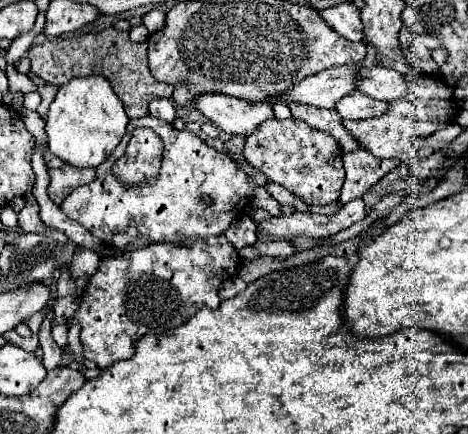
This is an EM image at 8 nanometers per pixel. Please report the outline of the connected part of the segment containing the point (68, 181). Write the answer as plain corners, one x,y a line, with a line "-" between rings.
62,166
58,170
50,170
50,186
48,186
48,196
50,200
60,206
62,200
78,186
90,184
96,178
94,168
74,168
74,166

